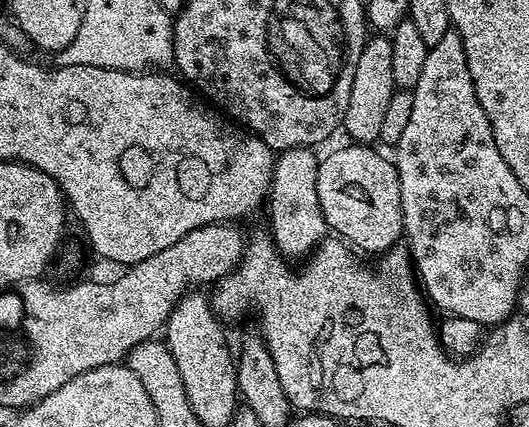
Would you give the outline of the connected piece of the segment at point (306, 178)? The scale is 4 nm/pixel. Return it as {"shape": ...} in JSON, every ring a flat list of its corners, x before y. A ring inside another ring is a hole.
{"shape":[[312,147,289,148,286,152,276,153,273,161,273,182,269,185,267,197,269,224,273,227,271,239,278,252,286,258,308,257,327,236,319,190,316,189,319,156,313,152,316,151]]}

